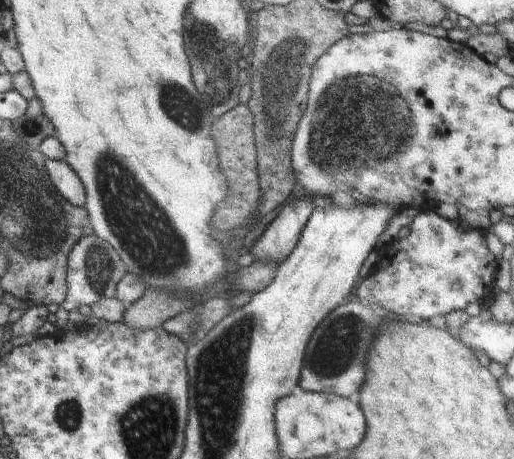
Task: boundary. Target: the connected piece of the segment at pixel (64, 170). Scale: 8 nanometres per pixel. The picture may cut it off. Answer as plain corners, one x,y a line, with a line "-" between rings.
44,158
43,165
58,193
71,205
84,207
85,189
75,171
65,161
50,158

